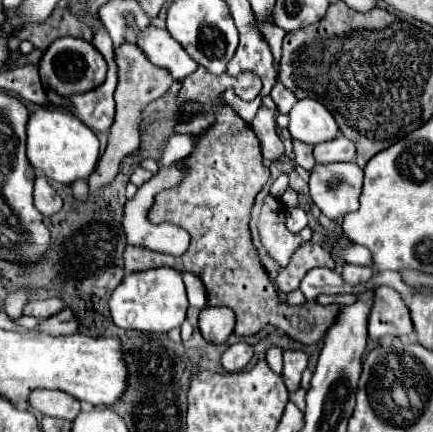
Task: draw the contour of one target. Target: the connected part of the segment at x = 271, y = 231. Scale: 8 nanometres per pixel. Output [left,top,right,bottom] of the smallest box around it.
[258,195,312,267]

